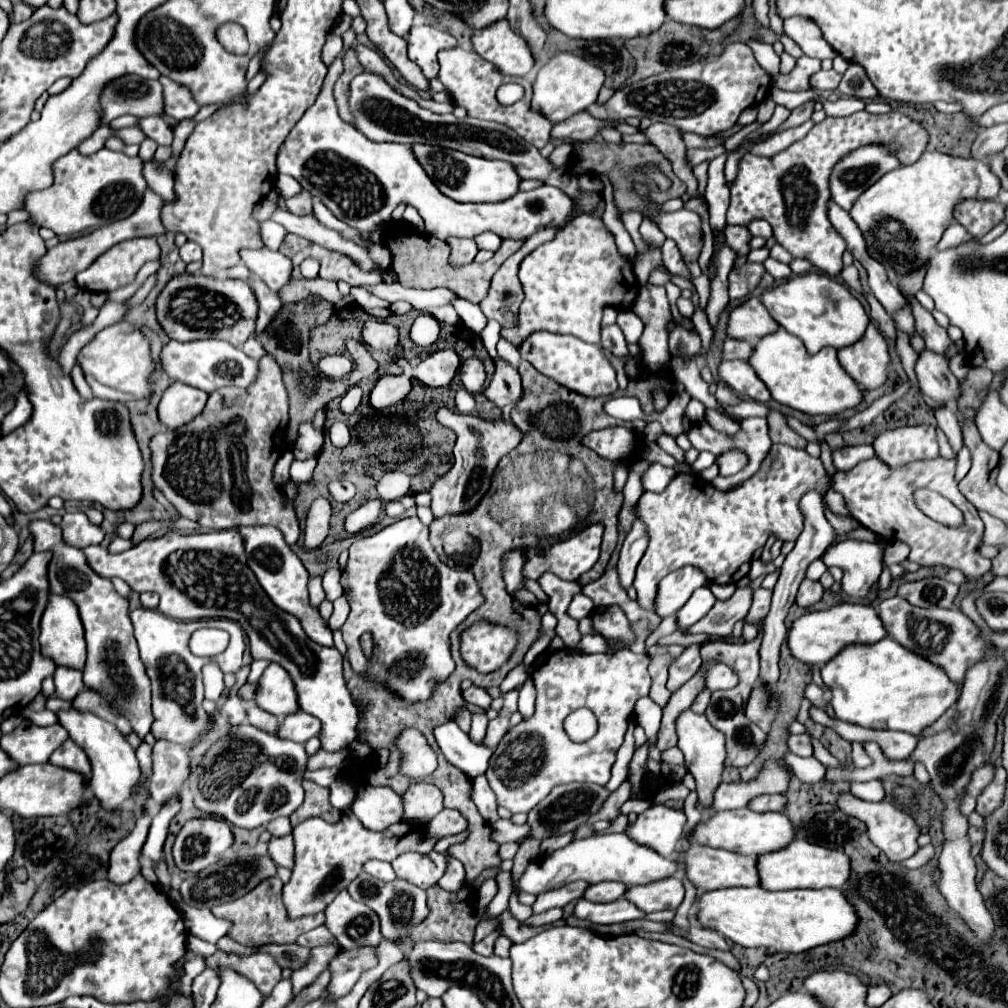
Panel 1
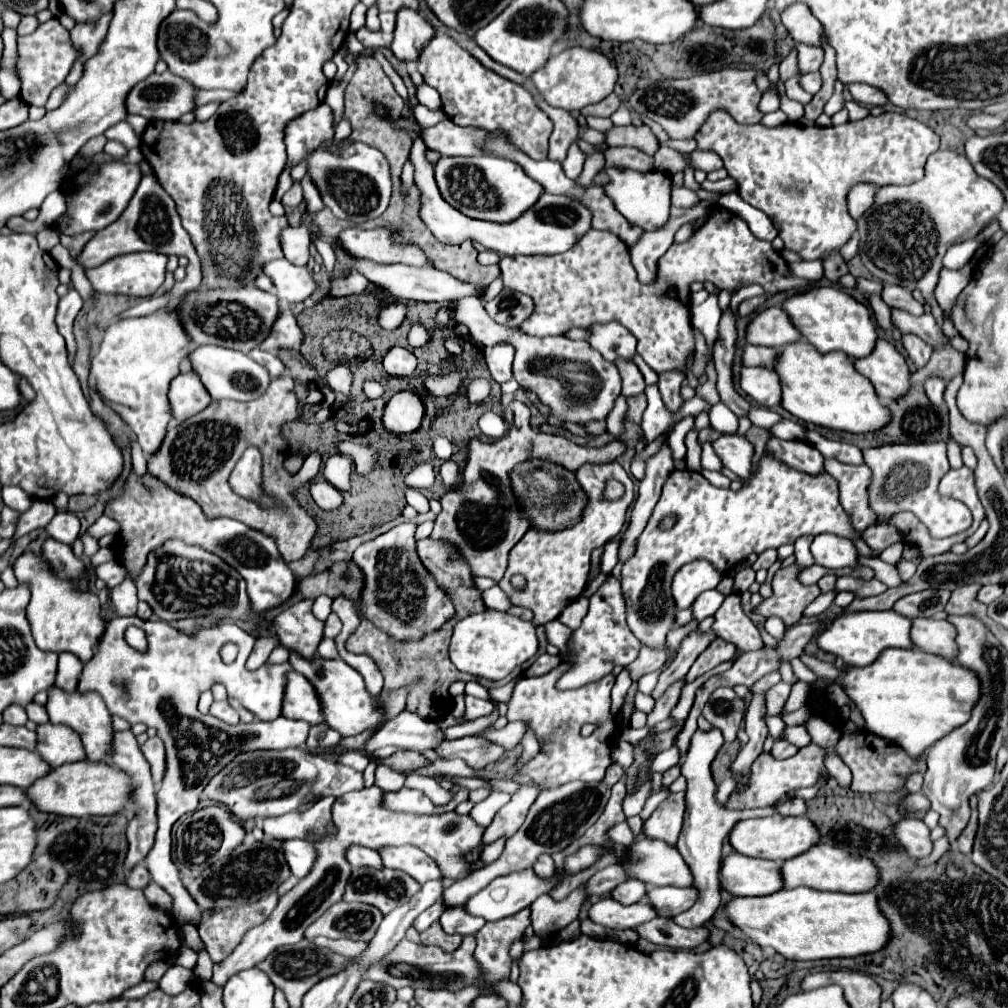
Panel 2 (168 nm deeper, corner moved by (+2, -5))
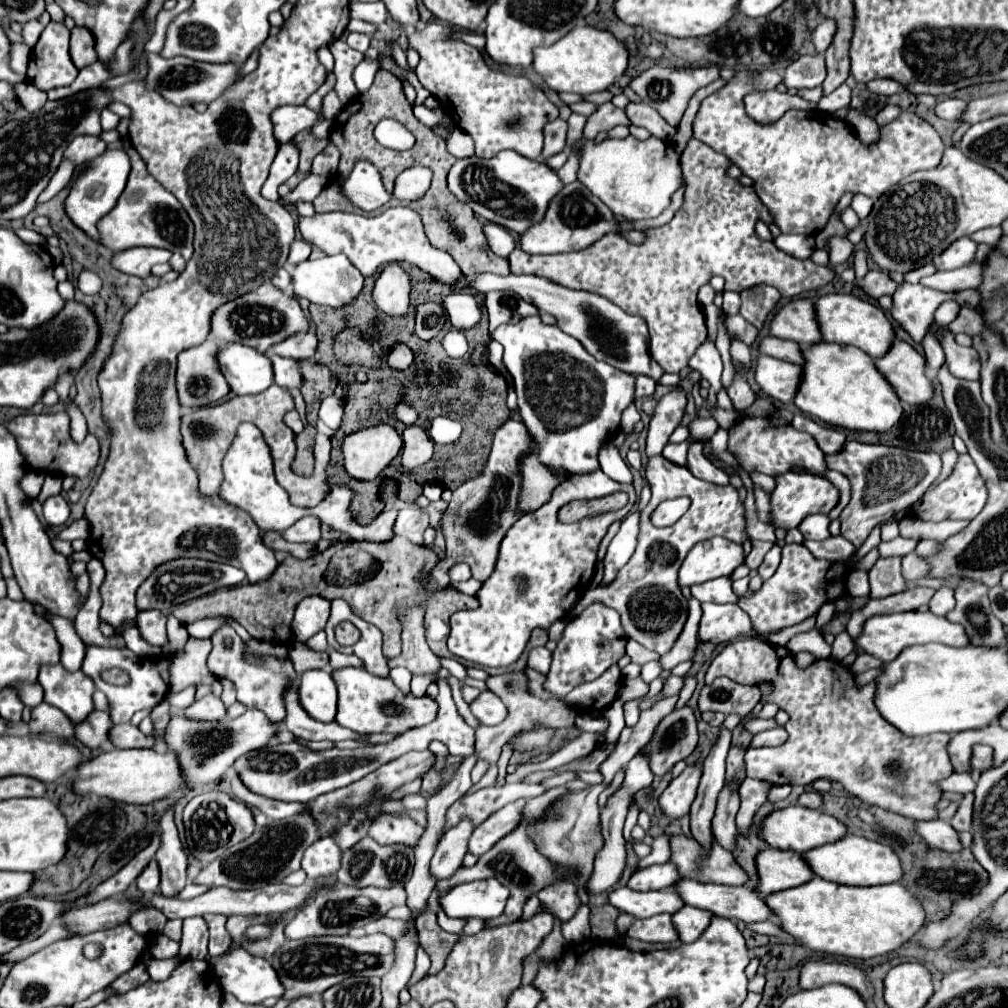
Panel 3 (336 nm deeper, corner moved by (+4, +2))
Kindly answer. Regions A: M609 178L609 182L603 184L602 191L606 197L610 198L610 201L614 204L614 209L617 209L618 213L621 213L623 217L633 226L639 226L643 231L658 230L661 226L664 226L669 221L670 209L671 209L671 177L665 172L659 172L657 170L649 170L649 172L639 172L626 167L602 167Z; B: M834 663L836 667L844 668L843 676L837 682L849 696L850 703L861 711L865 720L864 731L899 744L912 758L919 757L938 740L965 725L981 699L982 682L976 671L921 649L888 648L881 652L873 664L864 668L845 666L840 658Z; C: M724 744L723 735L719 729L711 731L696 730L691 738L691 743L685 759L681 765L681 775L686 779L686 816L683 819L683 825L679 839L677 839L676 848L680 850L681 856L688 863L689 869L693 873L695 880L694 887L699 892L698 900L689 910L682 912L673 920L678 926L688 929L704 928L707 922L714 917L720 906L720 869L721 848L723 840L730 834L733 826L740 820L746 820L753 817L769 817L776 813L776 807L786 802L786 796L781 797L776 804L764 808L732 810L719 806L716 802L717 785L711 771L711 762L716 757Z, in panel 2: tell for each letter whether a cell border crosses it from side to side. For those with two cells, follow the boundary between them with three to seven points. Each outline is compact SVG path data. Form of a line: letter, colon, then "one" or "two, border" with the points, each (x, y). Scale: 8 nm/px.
A: one
B: one
C: one

